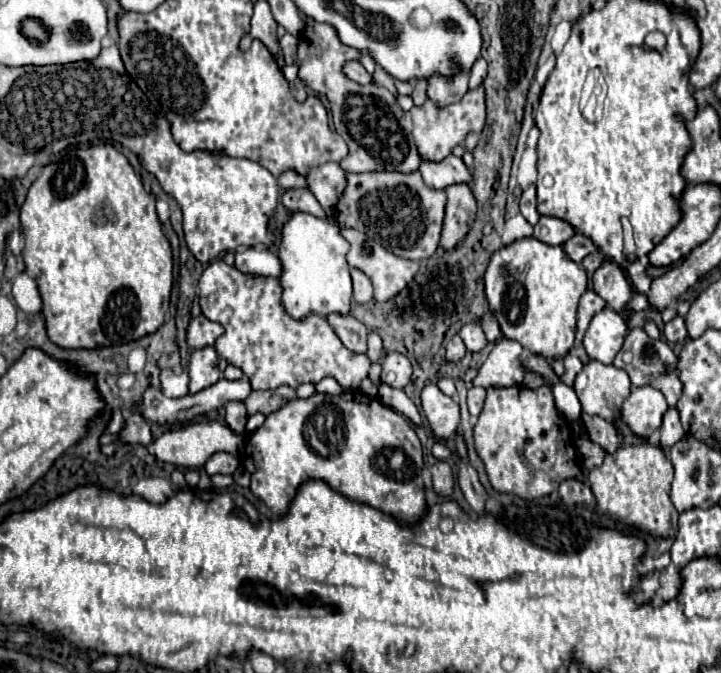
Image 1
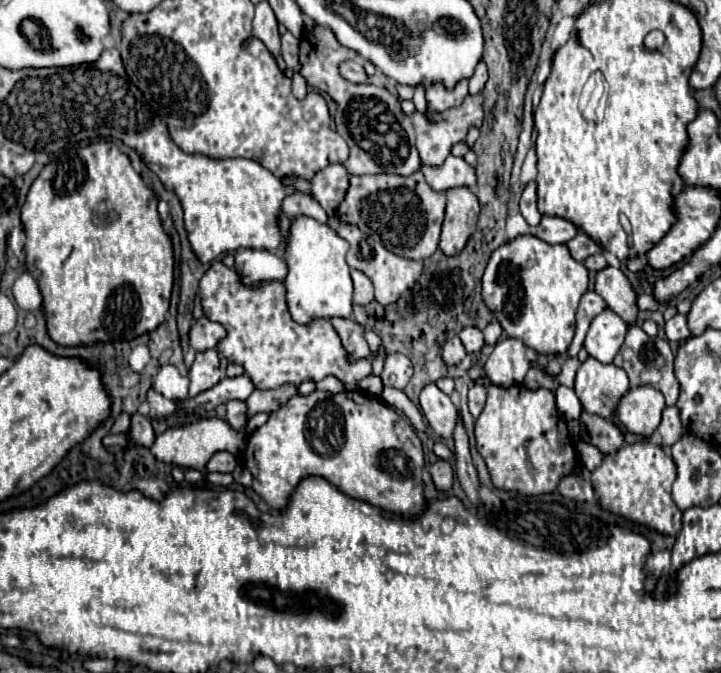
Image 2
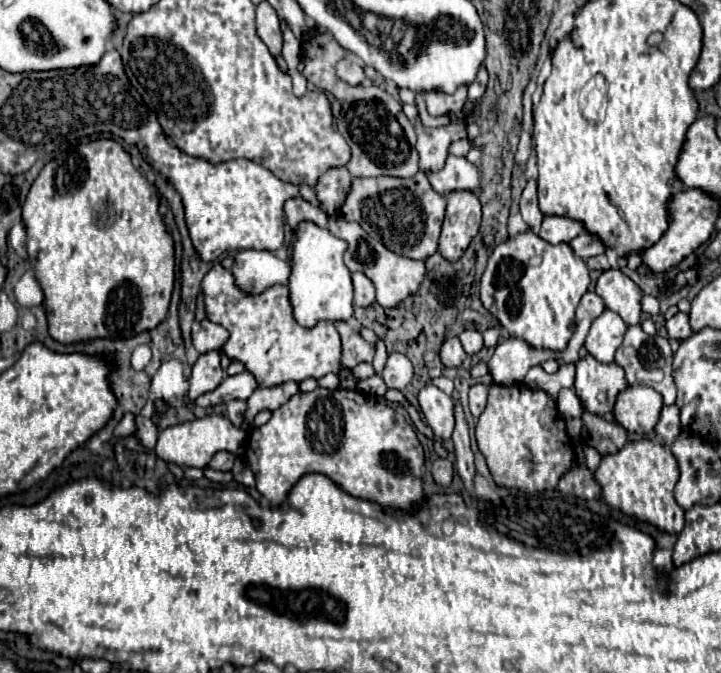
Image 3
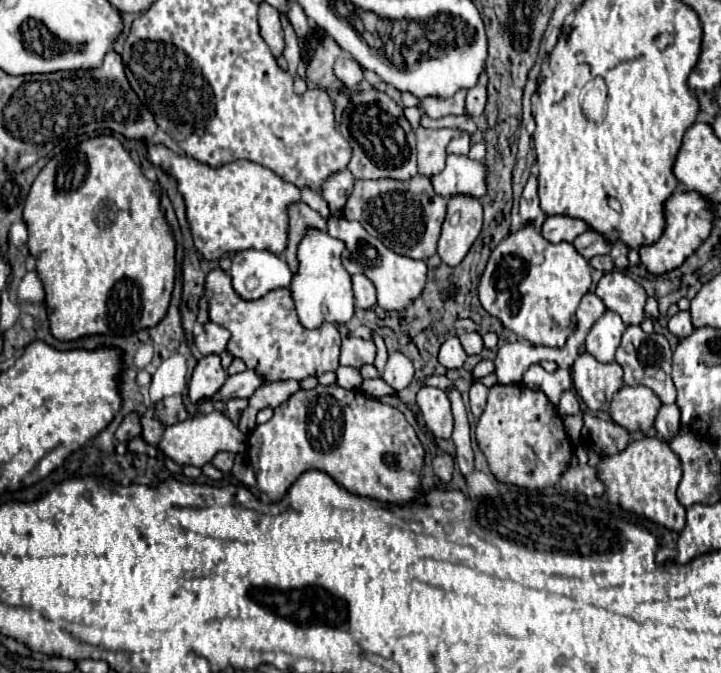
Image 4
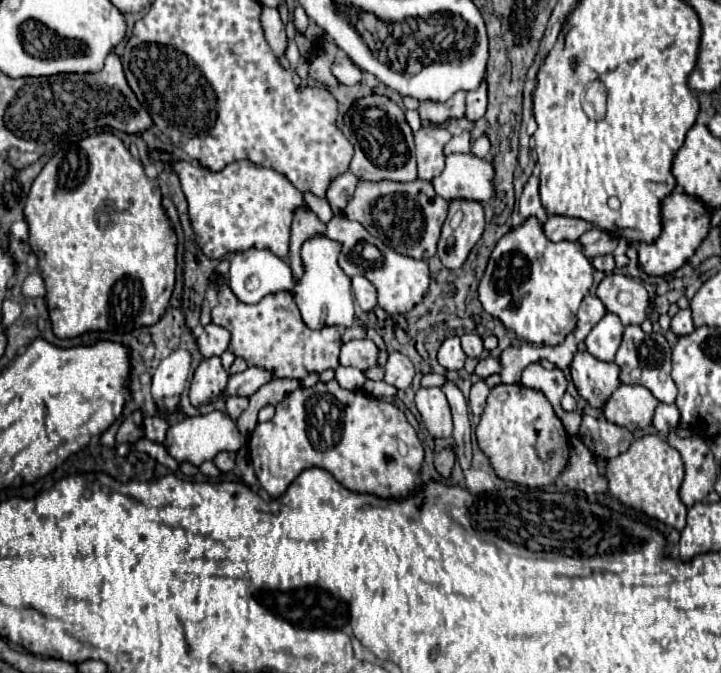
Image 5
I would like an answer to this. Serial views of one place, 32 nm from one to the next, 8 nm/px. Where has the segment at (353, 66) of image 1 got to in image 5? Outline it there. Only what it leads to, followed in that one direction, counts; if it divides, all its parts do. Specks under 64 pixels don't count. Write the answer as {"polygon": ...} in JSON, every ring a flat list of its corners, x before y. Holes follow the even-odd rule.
{"polygon":[[338,52,338,58,334,60,332,72,338,78,338,82,344,86,354,86,362,80,362,70,344,52]]}

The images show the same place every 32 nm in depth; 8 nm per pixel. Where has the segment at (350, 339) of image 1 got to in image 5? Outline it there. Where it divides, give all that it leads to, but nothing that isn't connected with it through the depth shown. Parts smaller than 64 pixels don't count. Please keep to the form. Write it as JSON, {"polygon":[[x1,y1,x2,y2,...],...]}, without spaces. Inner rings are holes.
{"polygon":[[350,340,342,344,342,354,340,354,342,366,364,370,376,366,376,358,378,358,378,348,372,340]]}

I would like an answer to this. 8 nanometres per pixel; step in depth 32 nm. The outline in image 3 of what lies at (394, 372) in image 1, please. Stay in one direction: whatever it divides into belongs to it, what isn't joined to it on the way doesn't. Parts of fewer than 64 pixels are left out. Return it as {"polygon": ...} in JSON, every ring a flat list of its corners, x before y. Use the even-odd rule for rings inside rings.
{"polygon":[[398,352,388,354,388,360,386,360,386,366,382,372,382,378,388,388,404,390,410,384,412,376,414,376,412,362,404,354,398,354]]}

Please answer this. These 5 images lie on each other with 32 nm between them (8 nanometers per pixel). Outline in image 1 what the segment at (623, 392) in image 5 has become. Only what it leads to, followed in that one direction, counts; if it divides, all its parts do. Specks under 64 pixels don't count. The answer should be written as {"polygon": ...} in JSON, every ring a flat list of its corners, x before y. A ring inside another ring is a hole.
{"polygon":[[652,386,632,388,632,394,622,404,622,420,632,428,634,434,648,438,660,428,666,410,668,404,660,390]]}

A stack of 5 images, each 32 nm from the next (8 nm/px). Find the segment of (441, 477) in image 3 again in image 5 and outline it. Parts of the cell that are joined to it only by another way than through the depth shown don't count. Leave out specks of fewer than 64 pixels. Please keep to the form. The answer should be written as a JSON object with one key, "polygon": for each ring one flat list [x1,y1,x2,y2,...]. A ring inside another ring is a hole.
{"polygon":[[444,448,434,458,434,466,436,466,436,470,438,470,438,474,442,478,450,478,450,472,454,468,454,462,456,462,456,454,454,454,452,448]]}

